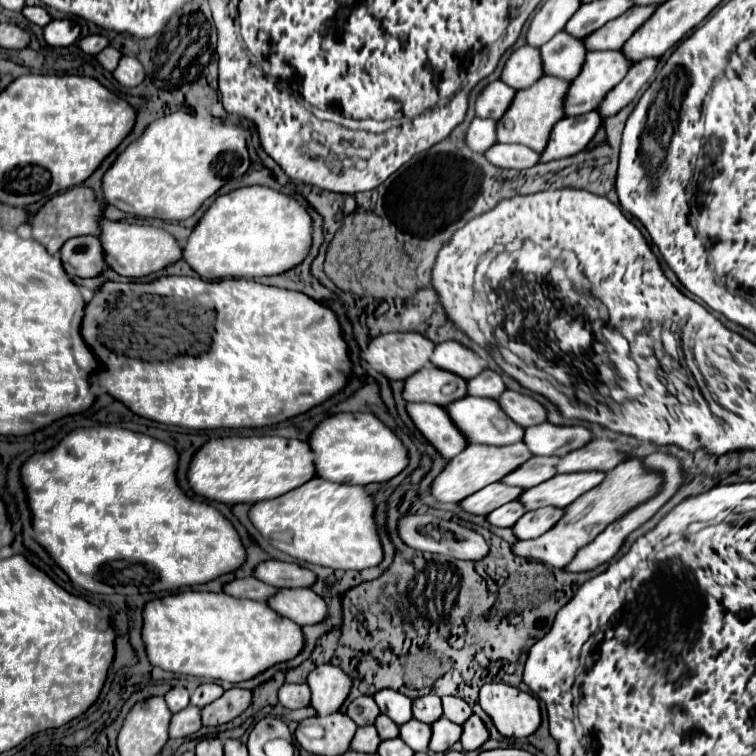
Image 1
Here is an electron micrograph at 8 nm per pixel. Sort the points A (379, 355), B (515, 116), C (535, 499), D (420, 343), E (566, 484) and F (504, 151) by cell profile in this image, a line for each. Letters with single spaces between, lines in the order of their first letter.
A D
B
C E
F

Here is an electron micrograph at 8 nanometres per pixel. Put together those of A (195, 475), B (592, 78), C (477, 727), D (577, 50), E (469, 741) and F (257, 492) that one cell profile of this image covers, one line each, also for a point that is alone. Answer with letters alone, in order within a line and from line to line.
A F
B
C E
D

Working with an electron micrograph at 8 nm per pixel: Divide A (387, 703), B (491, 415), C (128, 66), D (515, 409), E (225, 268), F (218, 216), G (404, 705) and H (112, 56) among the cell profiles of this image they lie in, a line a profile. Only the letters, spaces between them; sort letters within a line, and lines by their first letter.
A G
B
C
D
E F
H

